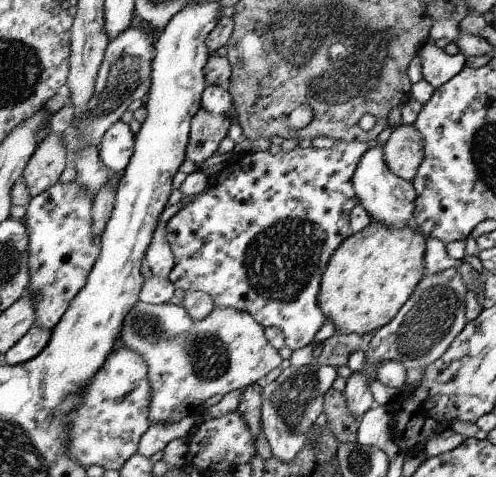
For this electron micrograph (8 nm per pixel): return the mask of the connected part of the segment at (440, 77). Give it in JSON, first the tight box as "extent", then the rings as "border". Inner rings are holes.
{"extent":[419,39,466,89],"border":[[[429,39],[419,46],[419,60],[422,78],[436,89],[463,68],[466,57],[461,53],[449,55],[435,46],[435,40]]]}

